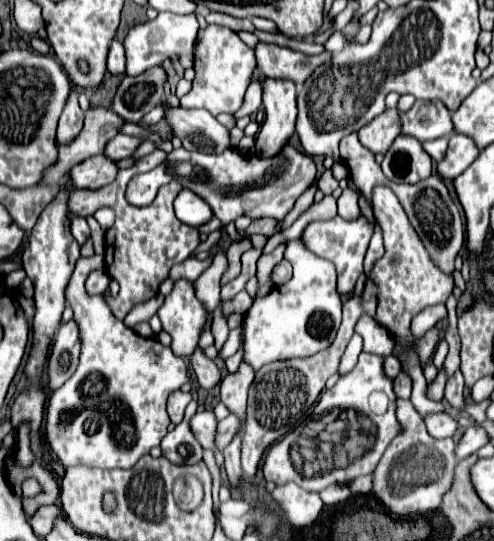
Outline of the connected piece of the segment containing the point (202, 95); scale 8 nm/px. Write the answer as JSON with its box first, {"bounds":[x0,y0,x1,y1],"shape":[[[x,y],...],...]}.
{"bounds":[181,25,257,117],"shape":[[[209,25],[205,31],[199,31],[199,45],[195,51],[193,67],[197,71],[197,77],[193,81],[193,89],[181,97],[181,105],[185,109],[207,109],[217,117],[219,113],[235,113],[241,109],[257,61],[253,57],[253,49],[249,49],[237,33],[227,27]]]}

